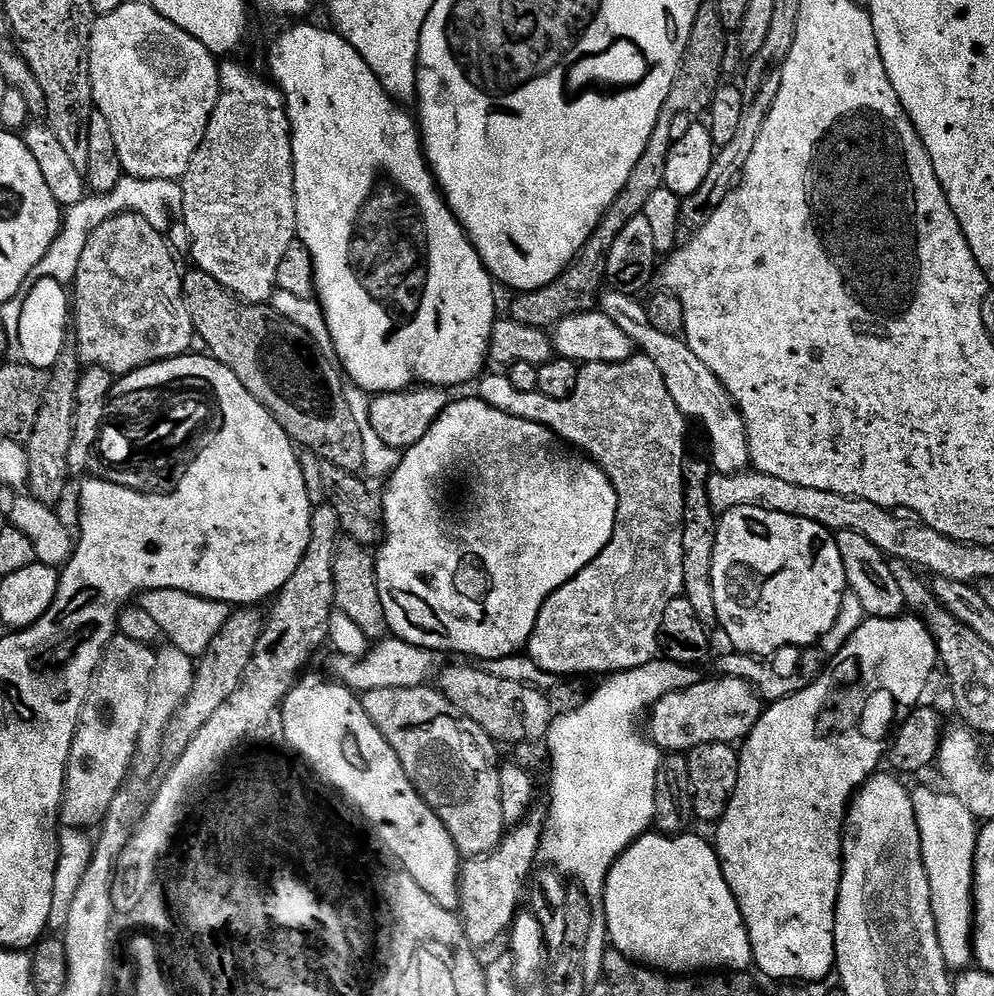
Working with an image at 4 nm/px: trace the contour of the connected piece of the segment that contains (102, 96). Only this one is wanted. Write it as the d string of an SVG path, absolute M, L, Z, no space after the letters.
M125 2L121 8L114 10L114 14L101 16L93 23L92 37L88 47L88 73L92 83L92 102L95 111L104 115L106 122L110 122L110 130L114 134L114 146L118 146L118 158L122 162L125 173L143 180L179 181L183 178L198 146L202 146L206 126L214 114L214 106L220 97L220 64L217 57L213 56L210 50L206 50L206 46L202 46L202 42L198 42L198 38L186 34L186 30L174 26L174 22L170 22L165 16L158 14L158 10L152 7L151 3Z

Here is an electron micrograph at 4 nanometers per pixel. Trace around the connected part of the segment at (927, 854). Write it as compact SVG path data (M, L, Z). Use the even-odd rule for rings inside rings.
M932 788L915 789L912 792L914 810L918 818L918 830L922 842L922 858L930 882L932 895L932 913L936 919L938 938L942 946L942 958L950 970L964 970L973 963L972 934L974 931L974 858L976 857L976 837L978 820L971 810L956 796L947 791L935 792Z

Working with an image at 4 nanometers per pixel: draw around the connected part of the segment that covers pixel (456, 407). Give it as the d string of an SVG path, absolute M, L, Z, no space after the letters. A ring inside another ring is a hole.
M473 398L473 400L453 399L446 406L446 410L443 414L441 414L434 422L434 426L430 426L430 430L426 434L426 438L422 438L422 442L418 442L413 446L413 448L407 449L407 451L401 455L400 465L392 471L391 476L387 477L386 483L383 487L384 486L384 496L382 492L382 503L384 505L384 523L382 525L383 536L382 543L379 545L379 548L381 547L380 553L377 551L374 559L376 562L378 598L382 598L382 606L389 613L394 614L395 639L404 640L407 644L413 644L419 648L426 648L433 654L439 654L439 652L461 652L464 656L477 656L480 660L504 660L507 656L514 655L519 648L521 651L521 649L527 645L530 634L534 630L534 622L538 622L538 614L542 610L544 603L550 598L550 594L554 594L566 582L573 580L587 564L594 562L594 558L598 558L598 554L602 554L602 550L608 545L610 538L614 534L614 522L616 521L616 515L618 514L618 494L614 490L614 486L610 482L608 475L606 475L605 472L593 462L593 460L589 460L588 457L583 454L577 454L575 451L569 450L562 443L560 437L552 433L549 428L546 428L536 422L530 422L529 420L523 420L517 416L506 414L505 412L490 406L485 403L484 400L479 398Z

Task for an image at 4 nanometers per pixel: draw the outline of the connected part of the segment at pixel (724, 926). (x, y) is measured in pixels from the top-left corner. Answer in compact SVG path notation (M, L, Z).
M645 834L639 840L635 840L632 845L621 854L614 862L614 866L608 875L608 881L602 893L602 905L604 912L602 918L608 924L608 939L611 947L615 951L621 952L629 960L645 967L665 974L716 974L723 970L728 974L744 974L753 967L752 943L748 937L748 931L744 925L744 919L740 913L738 902L726 886L726 878L722 874L720 858L716 855L715 847L708 844L700 836L693 834Z

